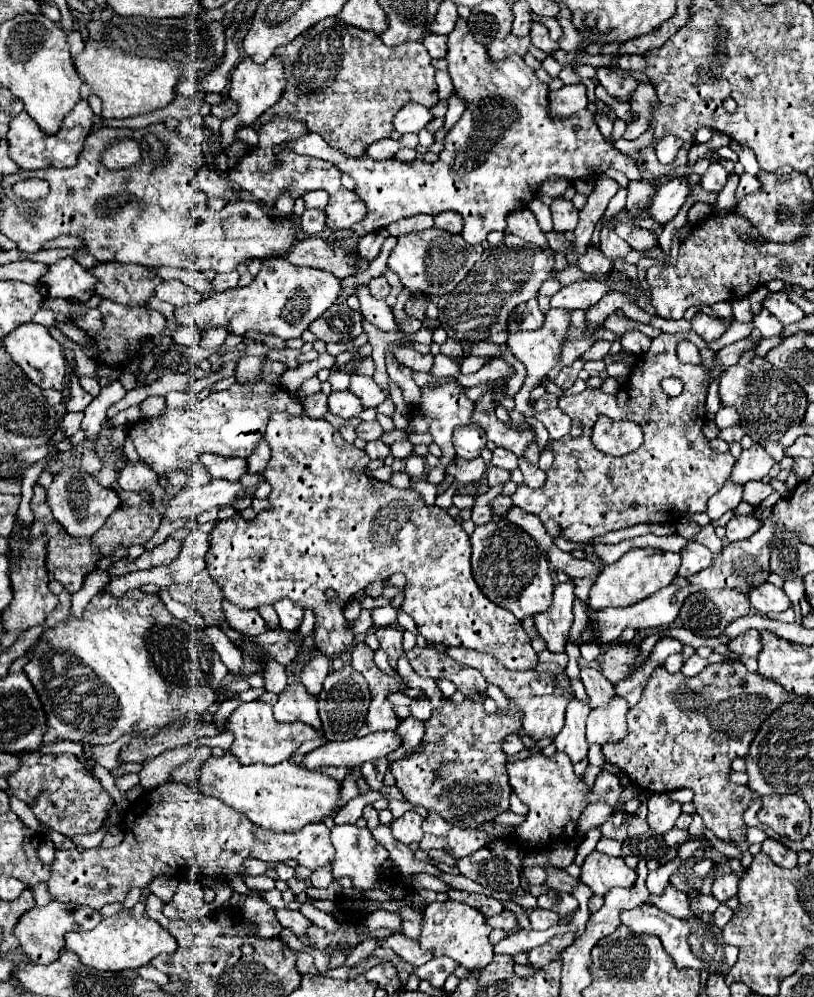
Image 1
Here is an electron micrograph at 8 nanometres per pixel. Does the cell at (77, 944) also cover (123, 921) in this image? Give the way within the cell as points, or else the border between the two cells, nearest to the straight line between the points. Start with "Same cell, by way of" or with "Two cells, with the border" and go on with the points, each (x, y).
Same cell, by way of (104, 937)

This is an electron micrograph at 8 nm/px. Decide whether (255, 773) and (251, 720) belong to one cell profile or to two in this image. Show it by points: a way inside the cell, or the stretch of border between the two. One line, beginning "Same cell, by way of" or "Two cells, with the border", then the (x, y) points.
Two cells, with the border (229, 751), (243, 765), (256, 763), (274, 765), (293, 757)

